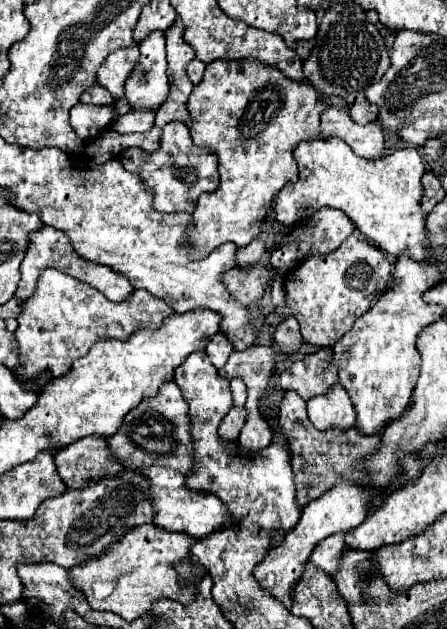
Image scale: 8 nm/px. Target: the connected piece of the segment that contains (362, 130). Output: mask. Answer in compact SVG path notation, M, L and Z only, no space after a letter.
M327 97L327 107L321 113L321 137L343 139L359 157L363 159L379 159L383 157L385 139L383 131L377 123L359 125L351 121L347 101L339 97Z

